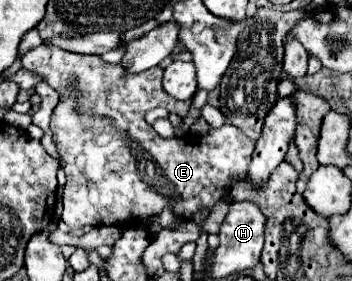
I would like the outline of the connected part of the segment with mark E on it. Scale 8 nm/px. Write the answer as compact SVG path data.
M40 45L24 55L20 55L22 67L38 73L46 79L46 83L60 93L60 105L52 113L50 129L54 133L54 143L60 153L66 185L64 185L64 211L62 221L70 229L82 229L84 225L114 225L126 223L124 219L148 219L158 215L166 205L174 207L178 217L192 217L200 207L214 207L220 203L226 193L226 185L232 177L244 179L244 169L248 169L248 161L252 161L252 153L256 143L250 141L240 129L226 123L220 129L208 131L204 137L160 137L146 121L144 115L148 109L166 107L172 113L184 117L190 109L190 101L176 101L174 97L166 97L160 87L160 67L152 67L144 73L130 75L120 69L118 63L104 63L96 55L80 55L70 53L58 47Z

